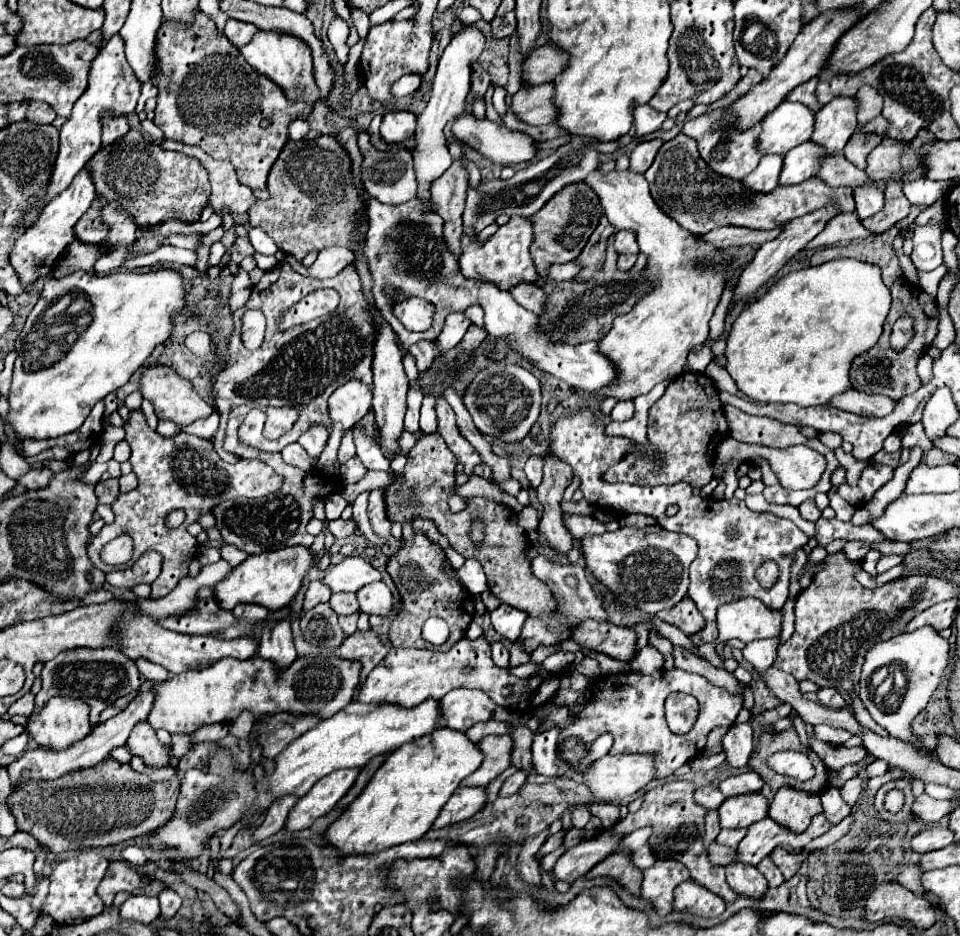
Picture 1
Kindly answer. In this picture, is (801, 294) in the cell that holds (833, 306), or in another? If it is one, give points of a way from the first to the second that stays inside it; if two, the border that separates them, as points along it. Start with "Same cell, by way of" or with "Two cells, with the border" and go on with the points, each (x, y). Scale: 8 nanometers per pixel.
Same cell, by way of (832, 307)

